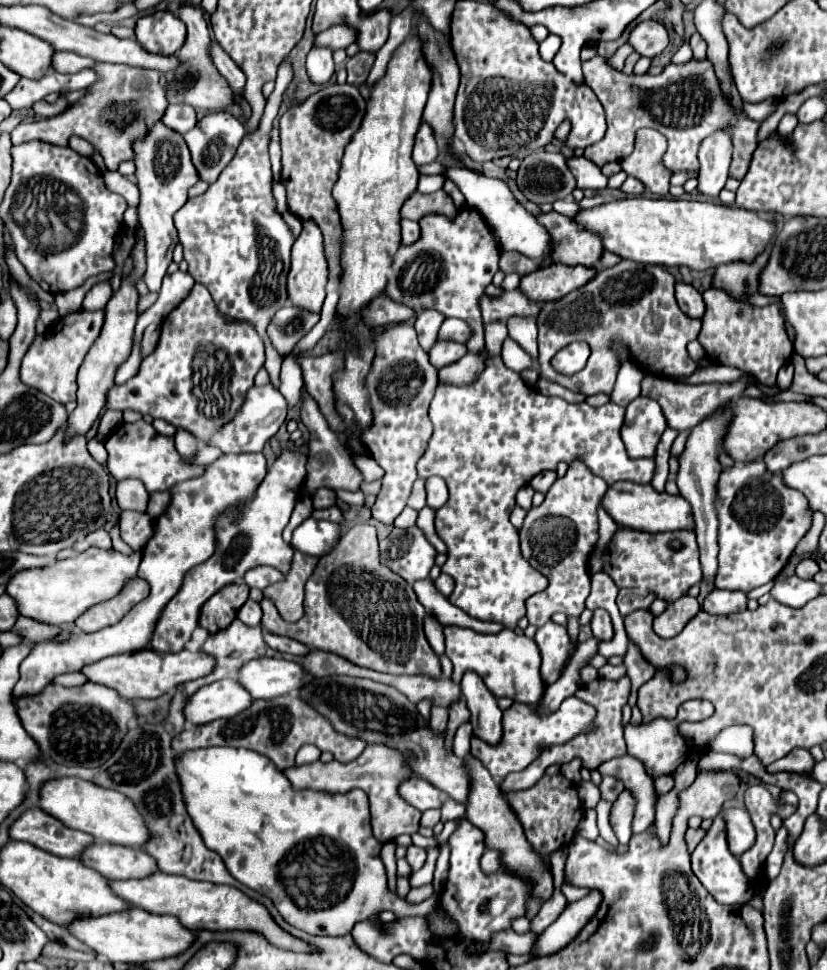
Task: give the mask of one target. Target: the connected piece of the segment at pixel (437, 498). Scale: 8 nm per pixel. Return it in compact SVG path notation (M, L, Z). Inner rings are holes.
M433 476L427 480L427 506L437 510L447 500L447 486L441 478Z

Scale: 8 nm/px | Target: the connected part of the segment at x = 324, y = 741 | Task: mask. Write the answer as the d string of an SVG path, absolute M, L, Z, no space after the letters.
M285 694L271 700L255 700L253 706L249 706L249 710L243 710L233 718L213 720L201 726L187 726L183 734L177 734L177 738L173 738L175 754L205 746L247 748L261 756L267 756L277 766L277 770L291 768L295 764L295 754L303 744L315 744L319 750L331 752L339 762L355 760L365 748L363 740L347 738L335 732L333 726L329 726L327 718L317 714L313 708L305 706L305 702L295 694Z

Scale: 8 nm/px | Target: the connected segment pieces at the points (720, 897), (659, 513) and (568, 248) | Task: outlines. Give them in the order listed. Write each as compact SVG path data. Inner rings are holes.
M721 814L713 820L711 828L705 832L705 840L701 840L697 848L691 852L691 868L693 868L693 874L699 878L699 882L709 890L709 894L719 904L745 904L755 896L753 884L749 884L747 876L743 874L739 860L727 848L725 824L721 820Z
M615 482L607 488L605 498L601 498L603 510L625 528L645 530L645 532L665 532L665 530L683 530L693 528L693 514L689 502L681 496L671 496L667 492L657 492L653 486L635 484L635 482Z
M545 212L537 214L537 220L549 230L549 236L553 236L553 252L549 254L549 260L543 260L543 264L583 264L583 266L597 266L601 256L601 238L595 234L587 234L581 230L571 218L557 214L557 212Z

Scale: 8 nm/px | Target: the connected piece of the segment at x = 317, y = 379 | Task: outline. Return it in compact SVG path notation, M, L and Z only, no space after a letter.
M295 352L285 354L285 358L289 358L289 356L293 356L295 362L299 364L299 368L303 372L305 388L317 400L317 404L319 404L321 412L325 414L331 430L341 432L343 422L341 422L341 418L337 418L337 412L335 412L333 380L331 380L331 376L343 366L341 352L329 352L329 354L323 354L319 358L303 356L303 354L295 354Z

